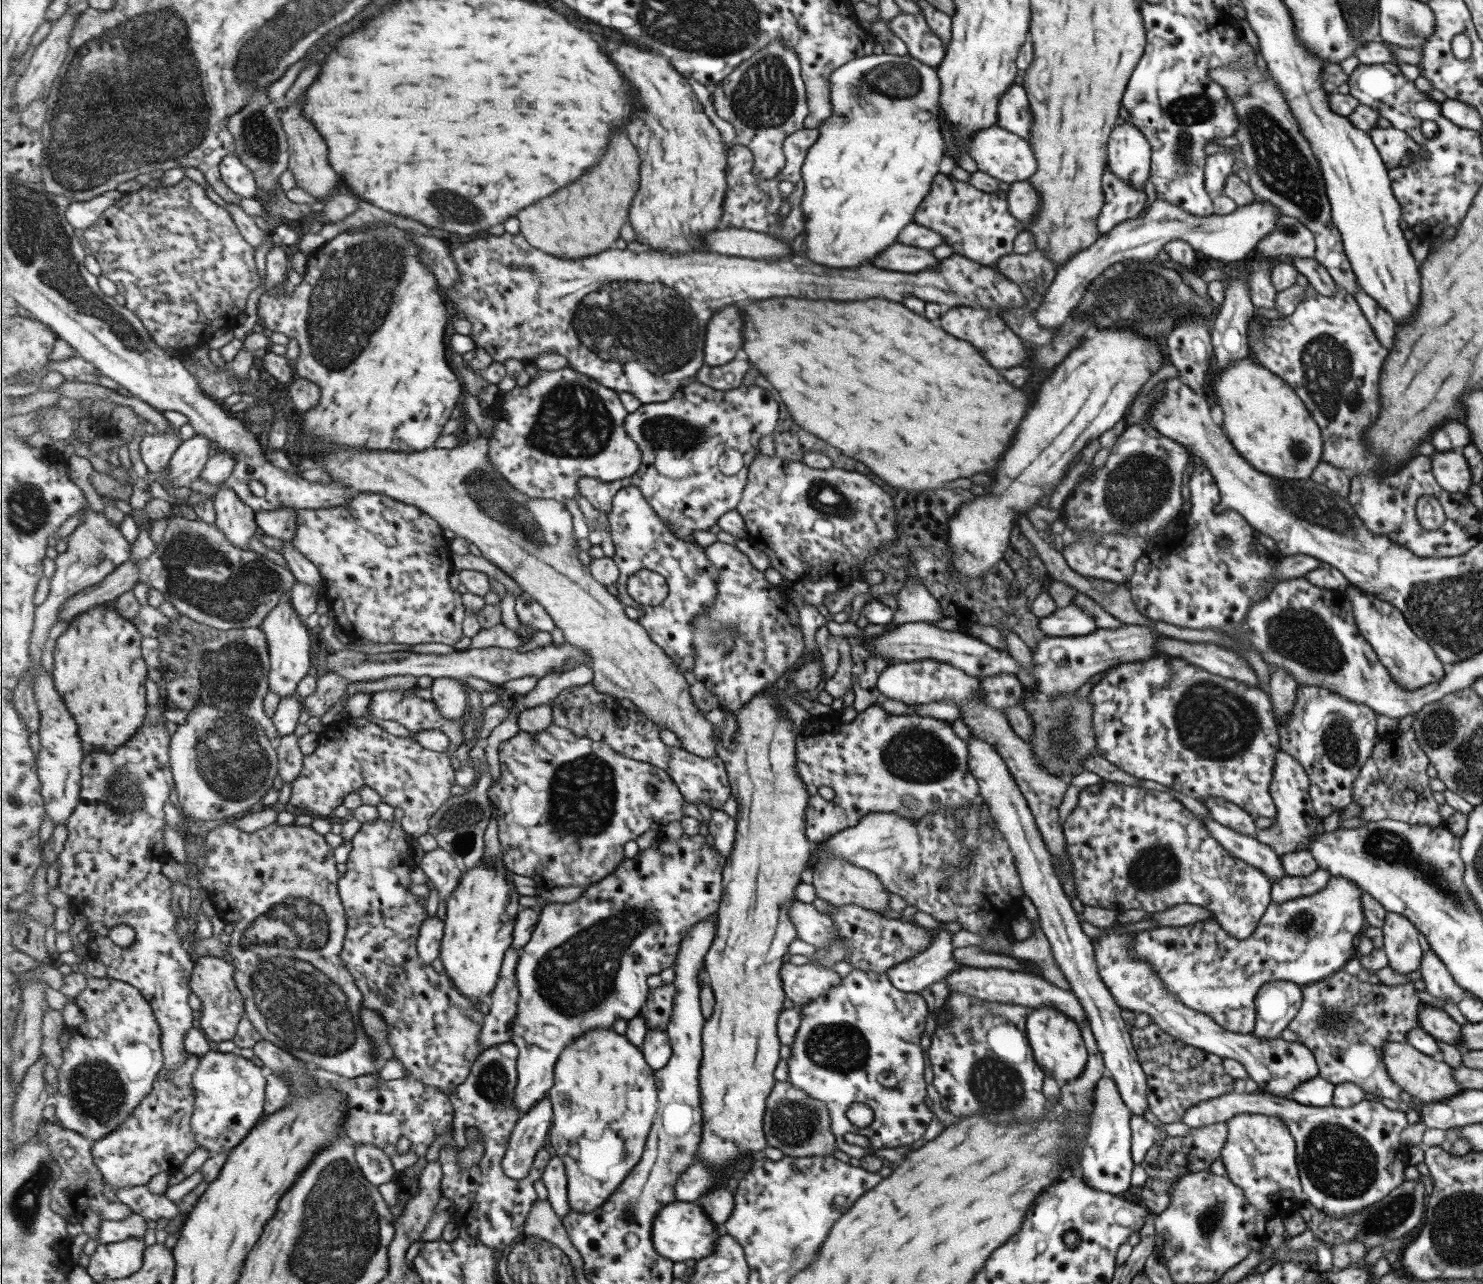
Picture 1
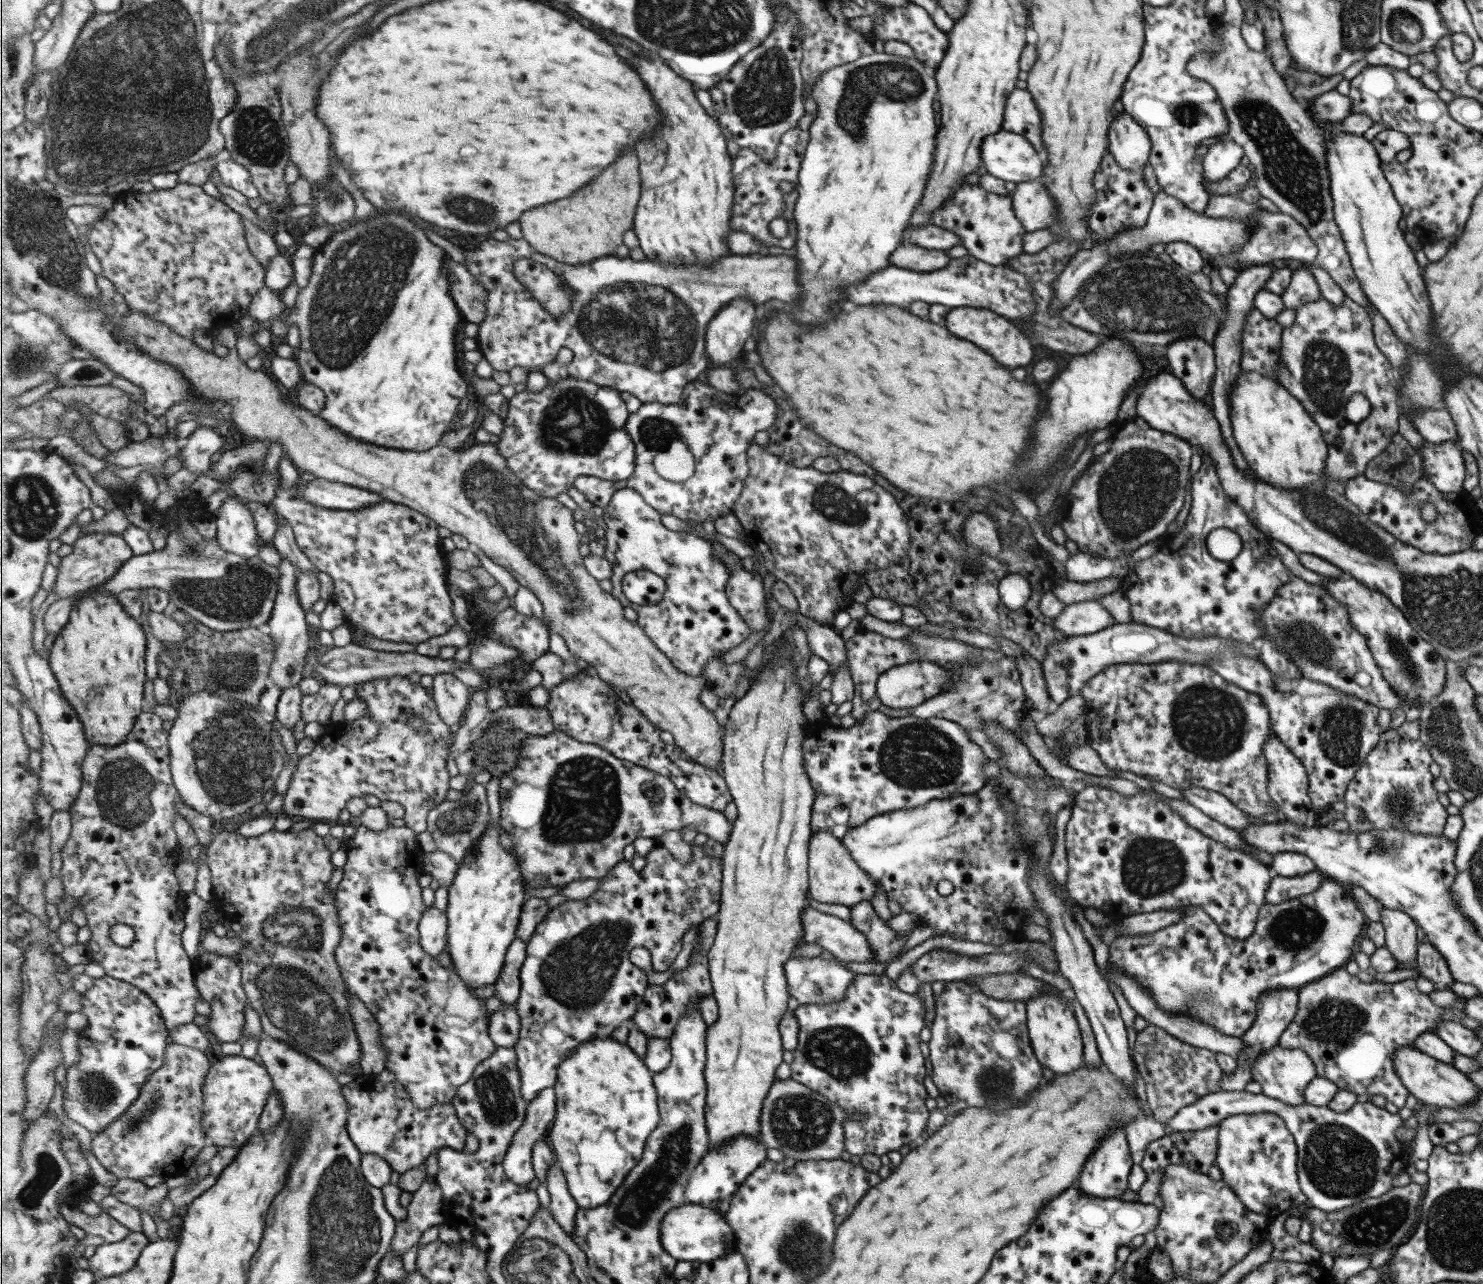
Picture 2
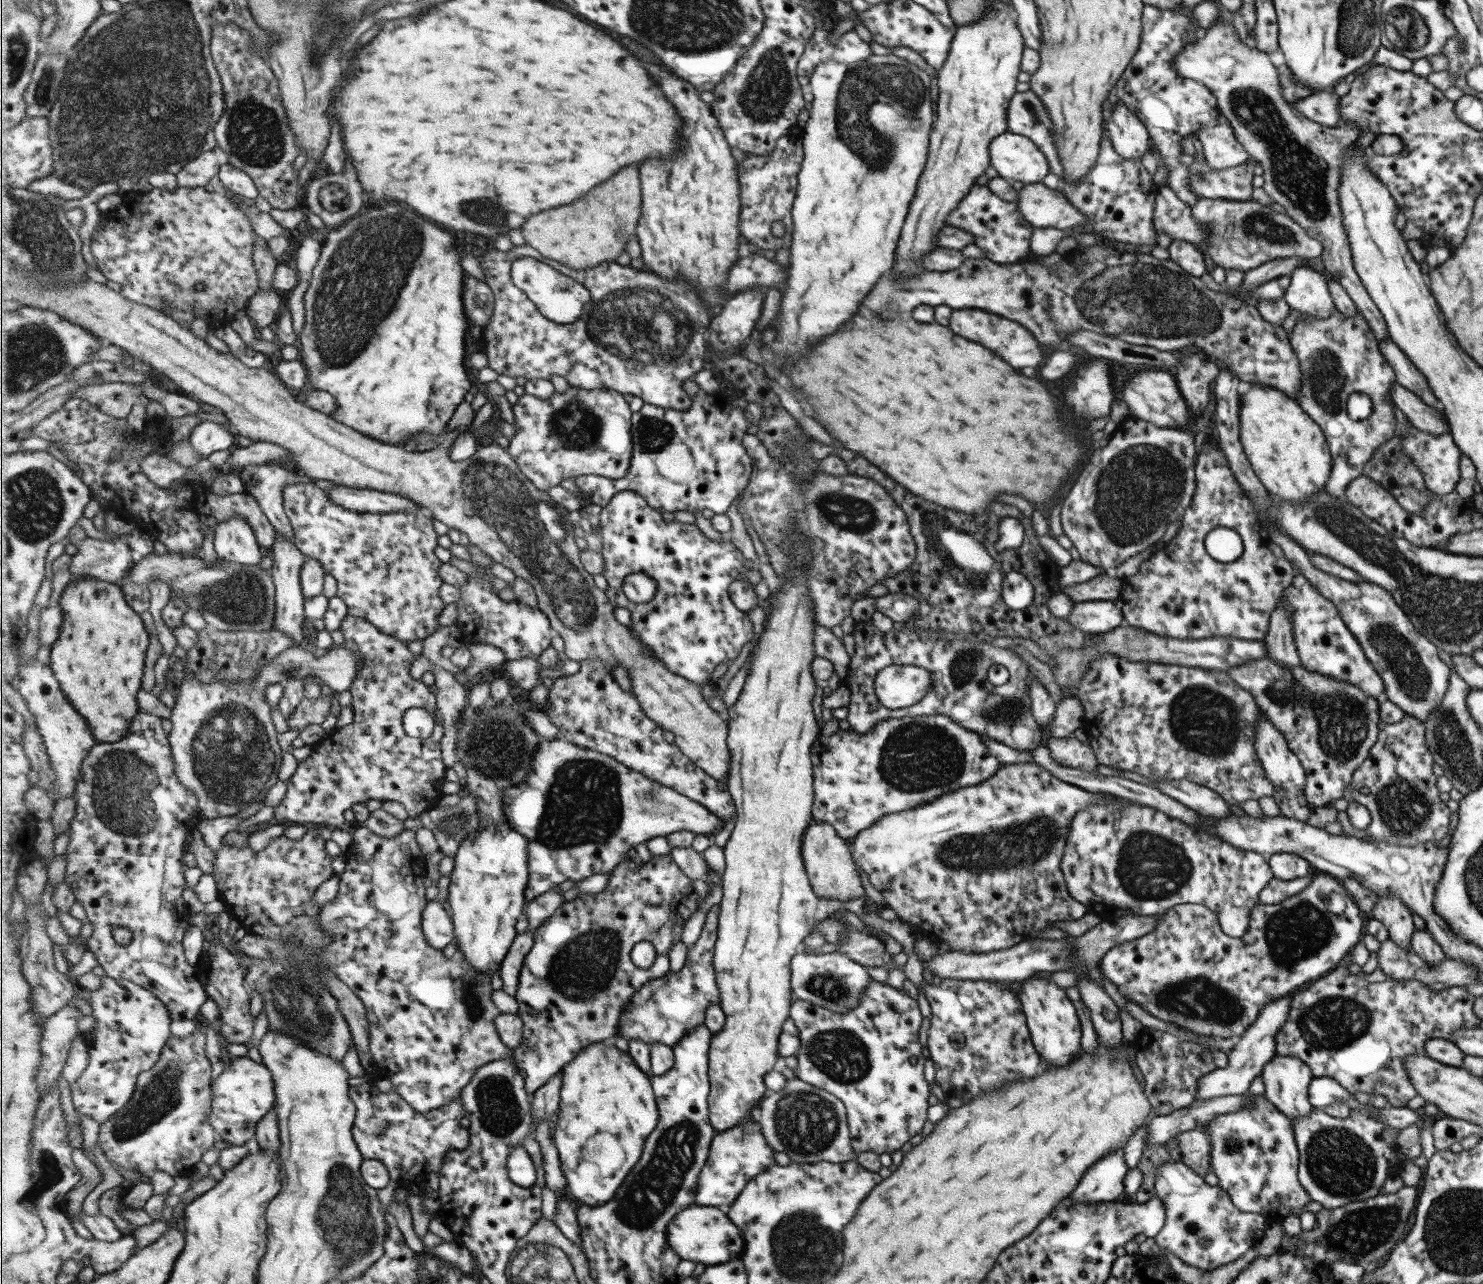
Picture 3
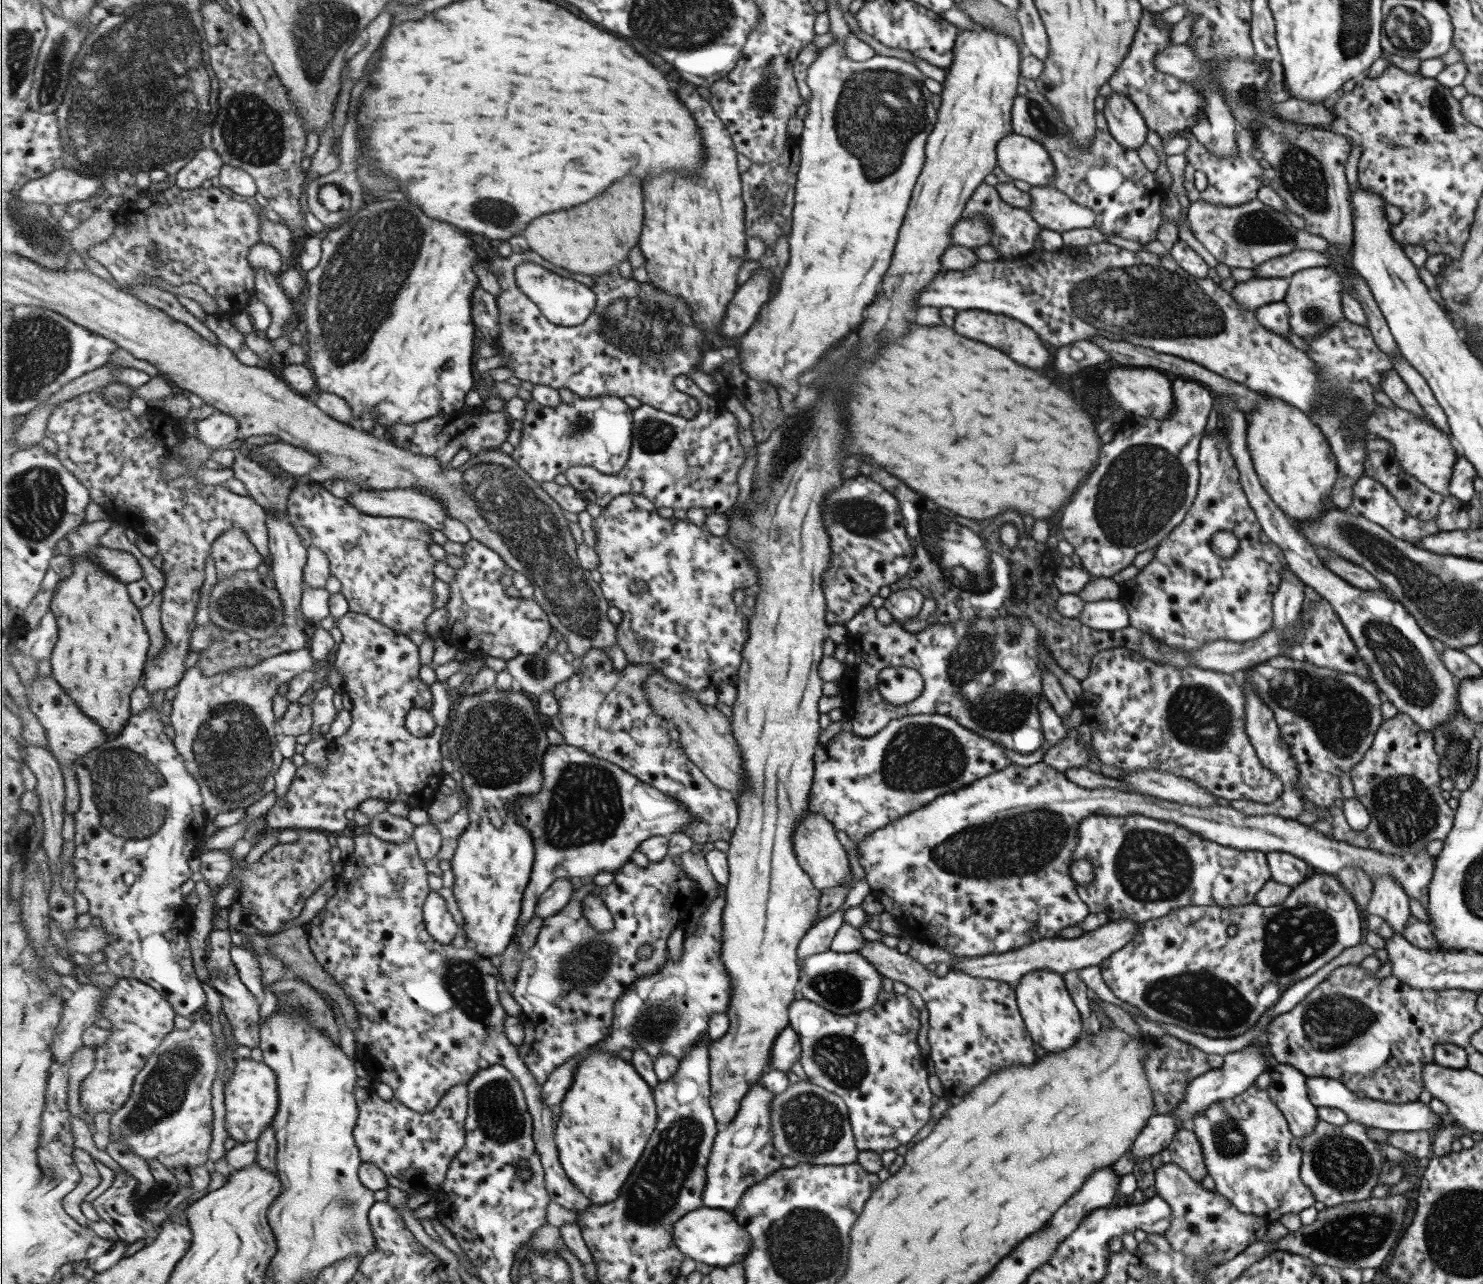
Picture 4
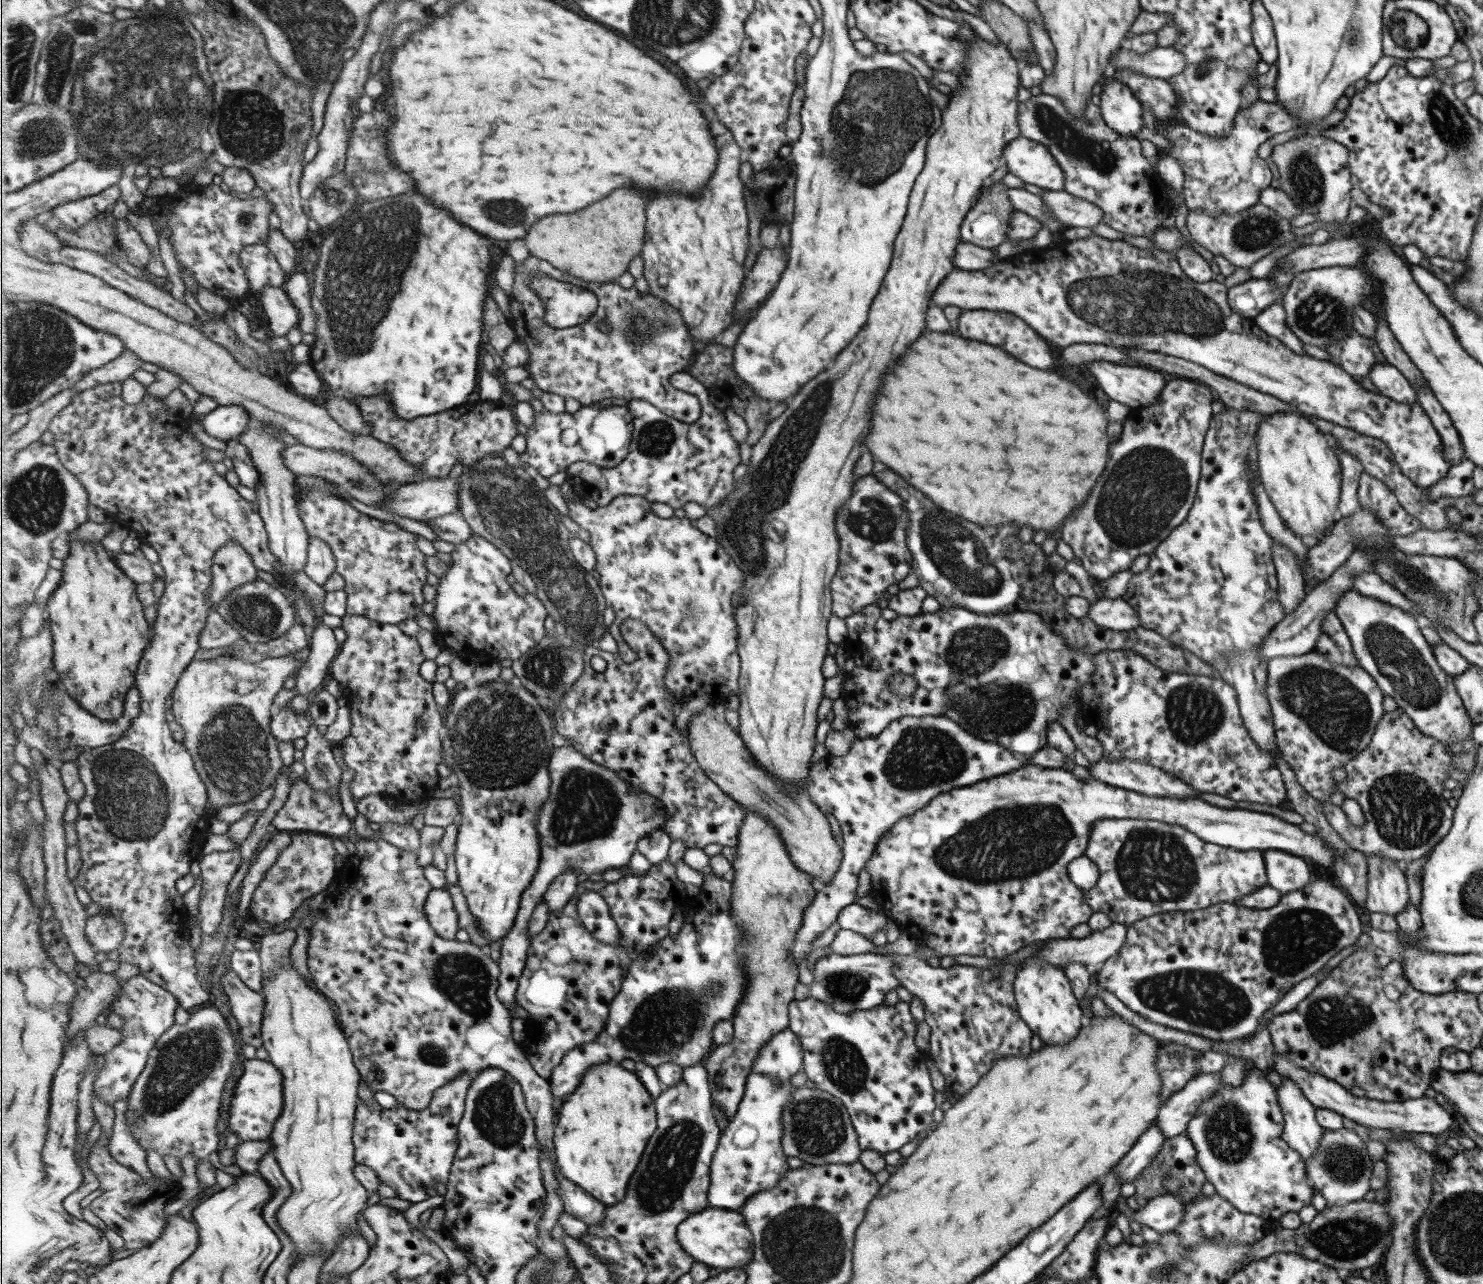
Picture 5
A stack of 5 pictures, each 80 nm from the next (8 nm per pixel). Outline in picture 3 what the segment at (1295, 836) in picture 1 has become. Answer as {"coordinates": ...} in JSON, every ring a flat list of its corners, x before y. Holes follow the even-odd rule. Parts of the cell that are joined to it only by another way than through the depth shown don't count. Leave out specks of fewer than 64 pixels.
{"coordinates":[[1262,714,1255,721,1254,747,1267,780,1273,785,1271,798,1275,801,1281,817,1306,823,1311,807,1305,801,1303,788,1305,773,1299,759,1289,750,1281,733]]}

